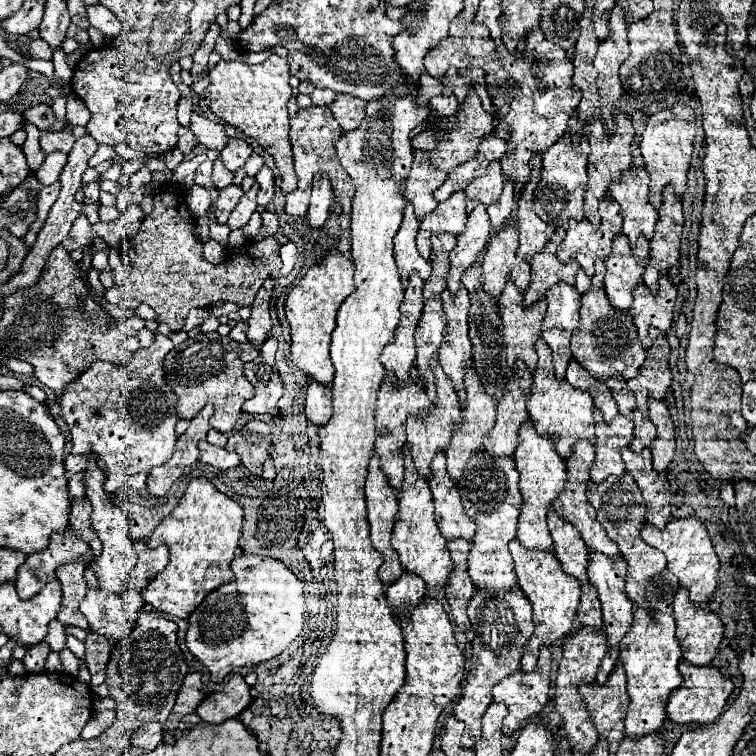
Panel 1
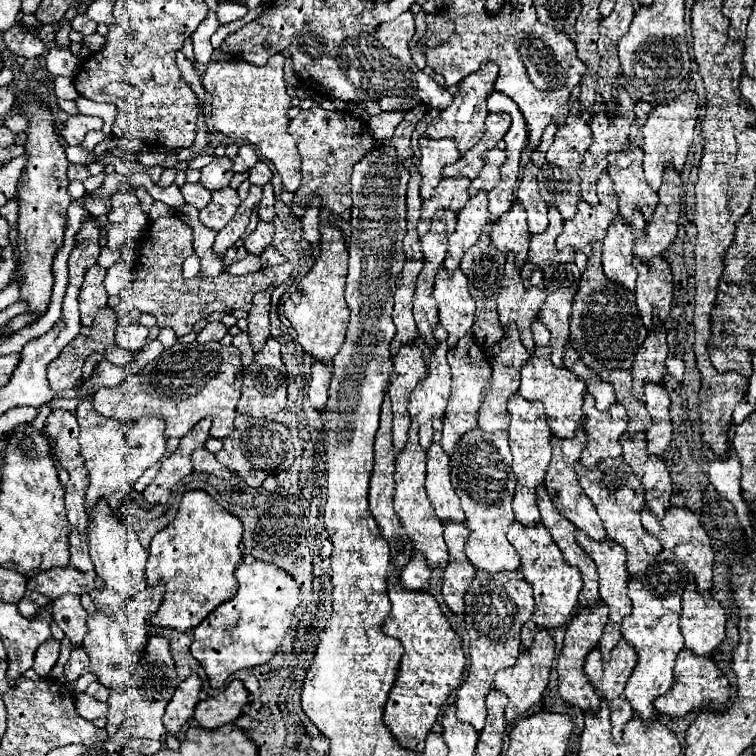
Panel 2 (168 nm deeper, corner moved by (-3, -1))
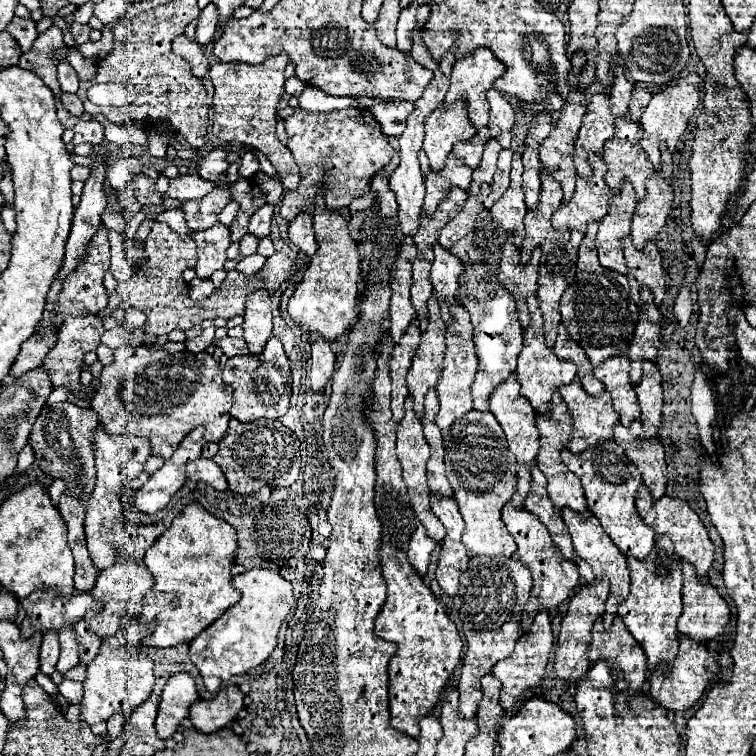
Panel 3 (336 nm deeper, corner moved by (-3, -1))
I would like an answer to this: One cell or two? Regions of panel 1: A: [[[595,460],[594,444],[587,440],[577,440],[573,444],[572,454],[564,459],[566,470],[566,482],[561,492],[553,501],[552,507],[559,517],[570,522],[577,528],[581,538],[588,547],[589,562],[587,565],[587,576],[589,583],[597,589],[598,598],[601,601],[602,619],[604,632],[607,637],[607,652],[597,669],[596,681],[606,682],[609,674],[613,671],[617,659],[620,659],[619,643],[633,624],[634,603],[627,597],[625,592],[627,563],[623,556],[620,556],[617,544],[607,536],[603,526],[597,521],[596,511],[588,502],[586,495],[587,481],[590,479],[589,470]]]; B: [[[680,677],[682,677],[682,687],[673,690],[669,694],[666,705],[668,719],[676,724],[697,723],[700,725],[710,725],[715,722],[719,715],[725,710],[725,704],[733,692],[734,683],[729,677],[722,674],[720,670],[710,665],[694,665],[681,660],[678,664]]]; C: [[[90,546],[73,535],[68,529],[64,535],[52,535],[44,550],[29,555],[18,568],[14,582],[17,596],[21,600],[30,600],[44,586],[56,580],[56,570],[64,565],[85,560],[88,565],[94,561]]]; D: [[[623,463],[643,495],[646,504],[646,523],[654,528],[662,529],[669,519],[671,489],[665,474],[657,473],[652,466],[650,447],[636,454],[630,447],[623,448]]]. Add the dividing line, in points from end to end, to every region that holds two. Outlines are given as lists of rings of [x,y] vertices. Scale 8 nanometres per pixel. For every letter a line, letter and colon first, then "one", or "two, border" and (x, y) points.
A: two, border (588, 549), (594, 549), (607, 555), (619, 556)
B: one
C: one
D: one

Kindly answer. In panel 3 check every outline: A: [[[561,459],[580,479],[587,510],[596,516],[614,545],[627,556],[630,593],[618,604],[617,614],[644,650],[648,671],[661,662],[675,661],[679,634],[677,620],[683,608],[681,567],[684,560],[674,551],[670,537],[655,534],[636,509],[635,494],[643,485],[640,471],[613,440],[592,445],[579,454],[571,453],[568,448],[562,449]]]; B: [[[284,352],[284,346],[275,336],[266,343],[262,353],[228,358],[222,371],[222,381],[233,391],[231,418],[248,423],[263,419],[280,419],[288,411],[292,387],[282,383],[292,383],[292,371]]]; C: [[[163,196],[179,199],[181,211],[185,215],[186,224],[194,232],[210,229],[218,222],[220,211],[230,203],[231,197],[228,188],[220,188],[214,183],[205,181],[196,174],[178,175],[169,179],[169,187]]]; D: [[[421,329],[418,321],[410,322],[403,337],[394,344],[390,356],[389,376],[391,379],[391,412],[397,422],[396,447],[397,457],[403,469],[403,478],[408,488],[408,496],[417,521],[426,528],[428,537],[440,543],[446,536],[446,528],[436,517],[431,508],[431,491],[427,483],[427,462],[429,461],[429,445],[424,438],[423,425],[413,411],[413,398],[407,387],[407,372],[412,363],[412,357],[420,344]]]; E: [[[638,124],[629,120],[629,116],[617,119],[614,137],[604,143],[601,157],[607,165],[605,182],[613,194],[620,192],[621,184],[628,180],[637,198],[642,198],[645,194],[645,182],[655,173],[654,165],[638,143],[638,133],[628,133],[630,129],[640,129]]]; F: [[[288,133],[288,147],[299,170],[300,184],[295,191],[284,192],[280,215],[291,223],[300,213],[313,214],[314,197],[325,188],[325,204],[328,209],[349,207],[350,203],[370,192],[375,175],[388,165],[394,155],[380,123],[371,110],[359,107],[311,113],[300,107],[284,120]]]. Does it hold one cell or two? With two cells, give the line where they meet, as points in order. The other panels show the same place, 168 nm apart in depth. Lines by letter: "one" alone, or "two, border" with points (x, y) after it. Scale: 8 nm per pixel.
A: two, border (655, 534), (653, 546), (644, 558), (637, 559), (634, 556), (627, 556)
B: one
C: two, border (215, 186), (199, 198), (192, 198), (181, 202)
D: two, border (409, 394), (405, 397), (403, 415), (397, 422)
E: one
F: one

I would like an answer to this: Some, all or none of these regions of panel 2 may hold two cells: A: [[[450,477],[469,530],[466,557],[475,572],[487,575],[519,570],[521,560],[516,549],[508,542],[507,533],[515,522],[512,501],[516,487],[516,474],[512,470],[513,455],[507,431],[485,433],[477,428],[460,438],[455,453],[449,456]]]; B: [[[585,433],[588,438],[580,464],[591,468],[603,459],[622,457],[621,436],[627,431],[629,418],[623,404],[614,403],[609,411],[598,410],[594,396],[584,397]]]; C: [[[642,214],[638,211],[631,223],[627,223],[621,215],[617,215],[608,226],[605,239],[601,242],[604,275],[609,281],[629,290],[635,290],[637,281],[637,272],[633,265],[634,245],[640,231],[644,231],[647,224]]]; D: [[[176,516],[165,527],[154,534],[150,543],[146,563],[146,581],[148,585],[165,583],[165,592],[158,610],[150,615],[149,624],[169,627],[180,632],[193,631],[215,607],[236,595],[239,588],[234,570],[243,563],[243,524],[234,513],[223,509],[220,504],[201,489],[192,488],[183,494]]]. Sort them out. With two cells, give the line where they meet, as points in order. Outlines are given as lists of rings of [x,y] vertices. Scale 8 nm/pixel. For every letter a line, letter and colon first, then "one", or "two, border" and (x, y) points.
A: one
B: one
C: one
D: one

